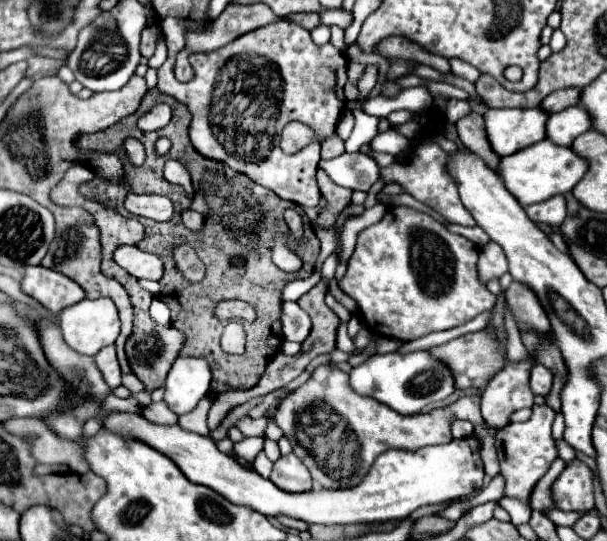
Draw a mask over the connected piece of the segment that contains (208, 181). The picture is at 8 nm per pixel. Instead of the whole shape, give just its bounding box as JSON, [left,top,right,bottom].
[79,89,319,393]

